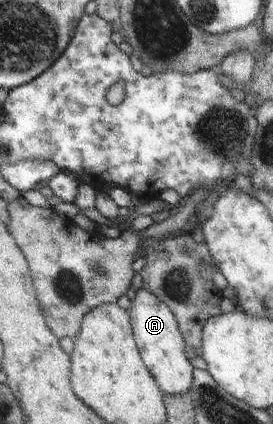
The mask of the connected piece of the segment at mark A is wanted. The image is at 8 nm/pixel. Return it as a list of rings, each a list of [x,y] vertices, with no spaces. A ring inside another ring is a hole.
[[[140,288],[134,299],[131,300],[131,321],[134,339],[138,345],[138,351],[142,355],[142,361],[148,371],[155,376],[156,383],[164,394],[182,394],[191,389],[192,365],[186,354],[186,343],[180,331],[178,320],[174,312],[148,288]]]

